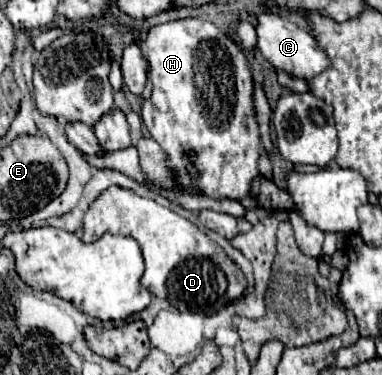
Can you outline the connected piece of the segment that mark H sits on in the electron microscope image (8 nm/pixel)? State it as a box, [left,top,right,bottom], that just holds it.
[141,18,263,200]

